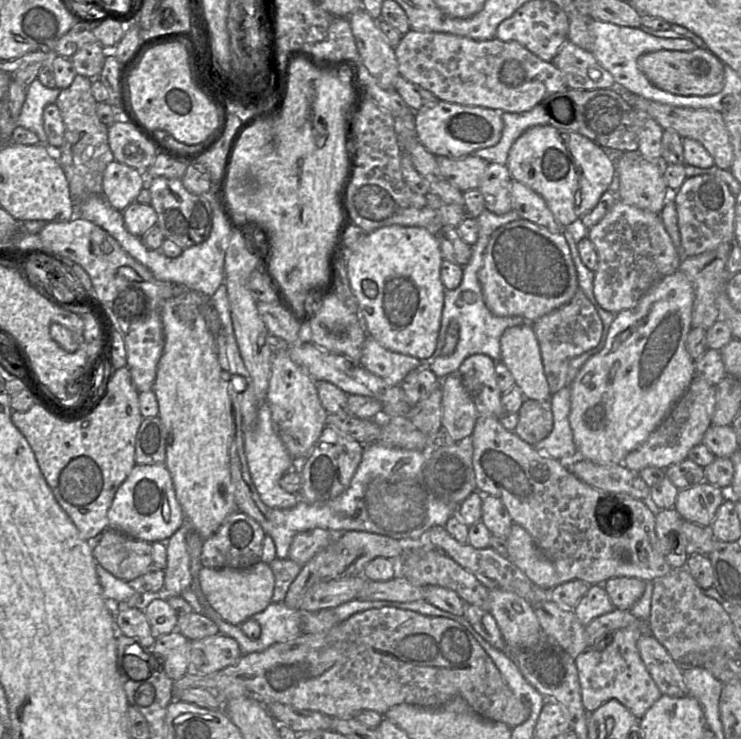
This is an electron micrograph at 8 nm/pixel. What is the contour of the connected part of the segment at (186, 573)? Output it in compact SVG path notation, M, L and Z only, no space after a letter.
M184 524L168 538L164 586L160 595L155 597L180 596L183 590L190 588L192 576L190 573L190 554L186 541L190 531L191 528Z

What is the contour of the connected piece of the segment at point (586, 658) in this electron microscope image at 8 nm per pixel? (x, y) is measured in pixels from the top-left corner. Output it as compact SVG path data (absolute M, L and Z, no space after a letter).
M626 627L608 634L600 647L594 646L575 658L584 708L593 712L610 699L616 699L640 719L660 698L661 691L648 672L637 648L637 640L643 633L638 627Z

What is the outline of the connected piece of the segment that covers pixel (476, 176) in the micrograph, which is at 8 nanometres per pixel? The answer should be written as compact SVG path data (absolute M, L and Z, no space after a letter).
M474 155L460 159L436 158L441 174L461 192L478 189L488 166L488 162Z

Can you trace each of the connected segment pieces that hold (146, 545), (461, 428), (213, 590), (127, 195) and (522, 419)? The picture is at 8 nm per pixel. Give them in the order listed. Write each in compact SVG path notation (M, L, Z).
M106 529L101 540L92 543L96 562L115 577L134 581L153 563L152 543Z
M457 373L442 381L442 428L453 442L471 436L478 418L475 403Z
M259 561L245 569L203 566L199 571L199 582L207 601L220 617L230 624L240 625L272 602L275 578L269 564Z
M113 160L104 170L102 194L113 208L124 211L146 185L145 172Z
M551 398L548 400L524 399L518 411L518 423L514 432L534 446L546 438L553 428Z

